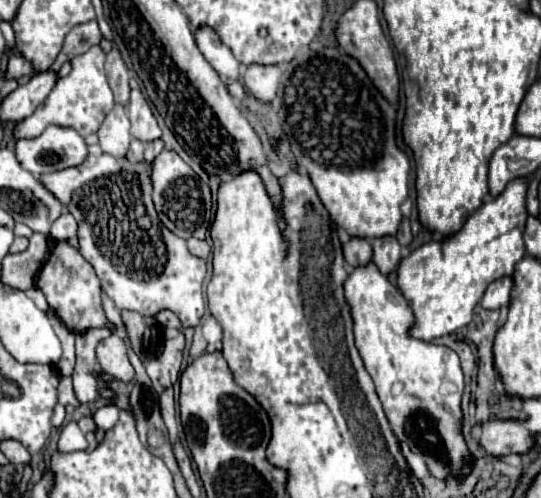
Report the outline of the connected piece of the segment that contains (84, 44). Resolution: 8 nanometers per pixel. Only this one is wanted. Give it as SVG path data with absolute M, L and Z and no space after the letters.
M89 20L89 22L85 22L85 24L75 26L75 28L67 34L65 44L63 44L63 48L61 48L55 64L51 66L51 70L59 72L59 68L61 68L67 60L71 60L73 56L79 56L79 54L87 52L91 46L95 46L95 44L99 44L99 42L101 42L101 30L99 30L99 26L97 26L97 20Z

